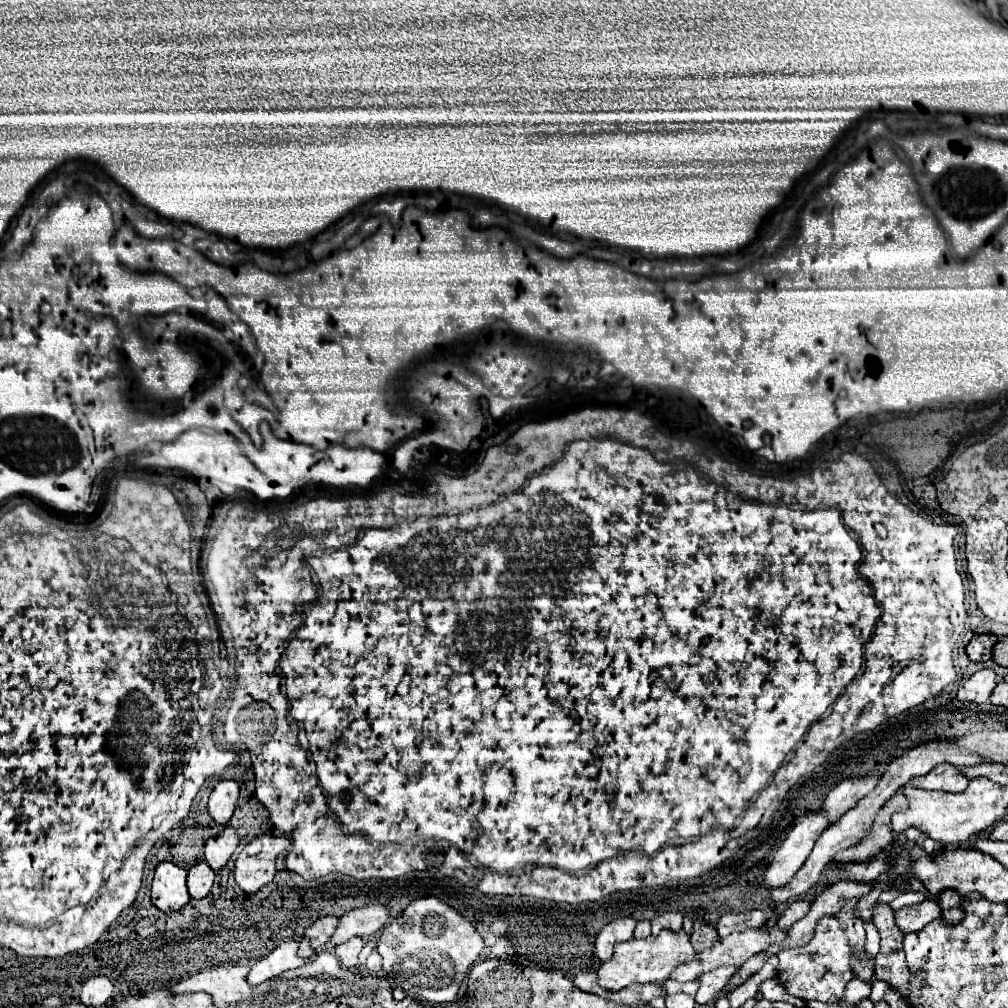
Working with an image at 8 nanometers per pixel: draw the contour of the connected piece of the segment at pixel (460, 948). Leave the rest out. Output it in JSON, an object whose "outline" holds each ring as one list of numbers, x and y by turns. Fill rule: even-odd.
{"outline":[[424,897,412,901,382,929,376,951,384,961,384,973,408,997,416,997,424,1005,446,1005,456,1001,460,981,480,959,482,947,484,941,468,919,436,897]]}

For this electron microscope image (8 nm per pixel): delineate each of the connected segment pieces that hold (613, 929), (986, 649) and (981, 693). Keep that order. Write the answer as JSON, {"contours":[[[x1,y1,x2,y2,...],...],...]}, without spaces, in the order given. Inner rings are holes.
{"contours":[[[626,917,626,919,616,919,612,923,608,923,596,937,596,955,600,961,606,961,612,957,612,949,616,943,622,943,622,941,628,941,632,939,632,933,634,933,634,925,636,921]],[[978,635,966,645,966,653,972,661,988,661,992,657,992,647,996,641,996,635]],[[980,669,976,671,960,689,958,699,960,701,974,701,974,703,986,703,992,695,992,689,996,687,996,673,992,669]]]}

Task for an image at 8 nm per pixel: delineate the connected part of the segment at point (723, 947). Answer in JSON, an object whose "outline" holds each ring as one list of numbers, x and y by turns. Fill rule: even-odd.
{"outline":[[772,927,770,931,750,929,742,933,732,933,726,939,716,941,714,947,698,953,692,961,684,963,684,967,676,967,676,971,672,971,672,979,692,981,700,973,706,973,718,967,740,967,740,963,744,963,754,953,768,947,768,943,774,943,776,939,780,939,780,935,784,935,784,931,776,927]]}

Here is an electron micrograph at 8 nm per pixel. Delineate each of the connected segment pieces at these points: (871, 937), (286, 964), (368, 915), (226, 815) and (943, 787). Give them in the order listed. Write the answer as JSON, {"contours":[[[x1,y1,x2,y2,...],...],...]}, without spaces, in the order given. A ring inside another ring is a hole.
{"contours":[[[872,921,864,923,864,927,866,931,865,951,874,959,880,951,880,935]],[[290,939,286,943,280,943,274,947,268,955,262,955,256,965,250,965,250,973,246,973,246,983,250,987,256,987,264,981,276,977,282,973,304,965,306,961,297,955,298,941]],[[382,905,352,909,340,917,334,935,330,937,330,945,334,947,342,945,350,937,362,937,362,939,372,937,382,929,386,919,388,919,388,909]],[[220,781,210,793,208,813,216,823,228,823,238,801,238,783,236,781]],[[950,763,936,765,928,775,912,779,912,785,918,789,934,789,934,791,950,791,950,793,964,791,968,783,970,779,962,775,960,767,950,765]]]}

